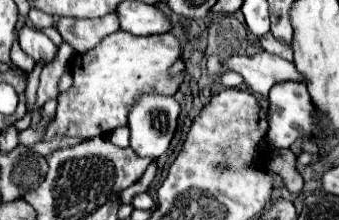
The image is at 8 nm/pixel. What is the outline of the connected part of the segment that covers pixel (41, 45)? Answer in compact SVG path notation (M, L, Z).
M25 25L19 33L19 43L21 43L21 49L33 57L35 63L51 63L57 55L57 45L41 31L37 29L31 29L29 25Z

